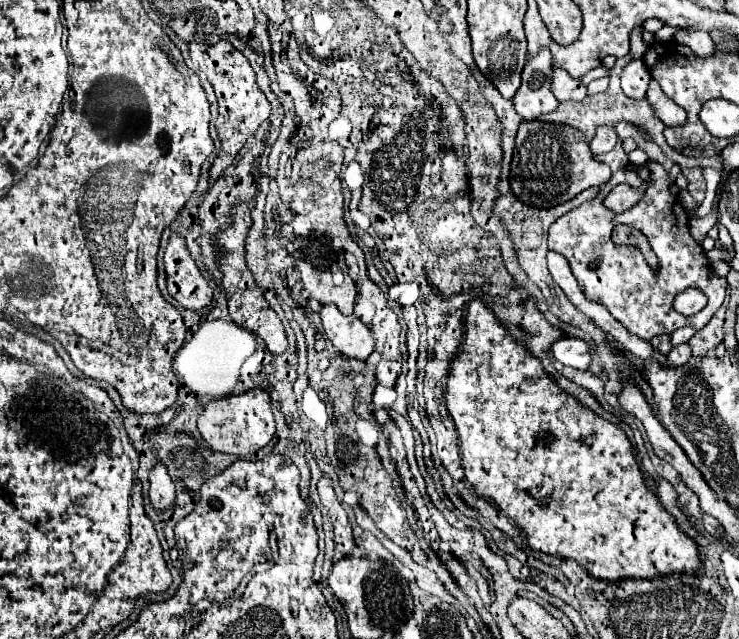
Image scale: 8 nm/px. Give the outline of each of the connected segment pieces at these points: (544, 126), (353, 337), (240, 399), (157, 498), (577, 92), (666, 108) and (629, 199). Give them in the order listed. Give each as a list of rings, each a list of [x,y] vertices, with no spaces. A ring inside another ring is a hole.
[[[543,120],[521,122],[515,154],[511,162],[511,188],[519,200],[535,208],[551,208],[571,200],[591,186],[601,186],[611,178],[607,164],[595,160],[583,132],[569,124],[553,124]]]
[[[325,304],[321,320],[325,334],[337,352],[357,360],[367,360],[371,356],[375,346],[373,334],[357,316],[343,316],[335,304]]]
[[[253,388],[239,396],[227,396],[207,404],[205,412],[197,420],[197,428],[203,440],[217,452],[235,454],[241,458],[253,456],[257,450],[269,444],[275,434],[275,420],[269,416],[269,392]]]
[[[157,462],[149,472],[149,496],[157,512],[165,512],[175,502],[175,484],[167,474],[165,464]]]
[[[555,68],[553,70],[553,78],[551,78],[551,88],[553,88],[553,94],[557,96],[557,100],[577,100],[581,102],[585,96],[587,96],[587,86],[583,86],[581,80],[577,78],[571,78],[565,70],[561,68]]]
[[[651,80],[649,84],[649,92],[647,92],[647,102],[653,108],[653,114],[665,124],[665,126],[681,126],[687,116],[685,112],[665,94],[661,94],[661,86]]]
[[[647,181],[643,183],[641,188],[633,188],[633,186],[627,186],[627,184],[619,184],[619,186],[615,186],[615,188],[609,192],[609,196],[603,200],[603,204],[605,204],[609,210],[621,214],[621,212],[633,208],[633,206],[643,198],[647,186],[649,186],[649,182]]]

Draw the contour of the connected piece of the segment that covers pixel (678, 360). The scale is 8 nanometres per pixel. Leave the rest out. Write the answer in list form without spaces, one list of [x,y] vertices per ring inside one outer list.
[[[687,342],[675,346],[671,352],[669,352],[669,362],[671,366],[681,366],[681,364],[687,364],[687,360],[691,358],[691,346]]]

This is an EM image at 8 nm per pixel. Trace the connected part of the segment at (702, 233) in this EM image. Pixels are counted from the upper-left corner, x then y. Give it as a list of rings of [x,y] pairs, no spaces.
[[[715,202],[711,213],[703,218],[692,218],[689,220],[690,233],[693,238],[702,246],[707,232],[715,225],[717,220],[718,202]]]

